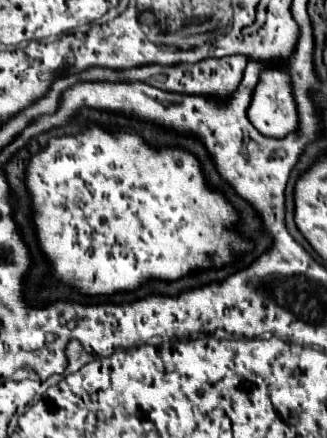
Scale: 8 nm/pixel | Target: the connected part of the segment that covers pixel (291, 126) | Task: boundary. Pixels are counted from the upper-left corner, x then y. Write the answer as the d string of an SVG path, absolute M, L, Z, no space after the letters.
M278 70L262 74L262 82L258 82L248 108L248 118L264 136L272 138L282 138L296 130L296 104L286 76Z

